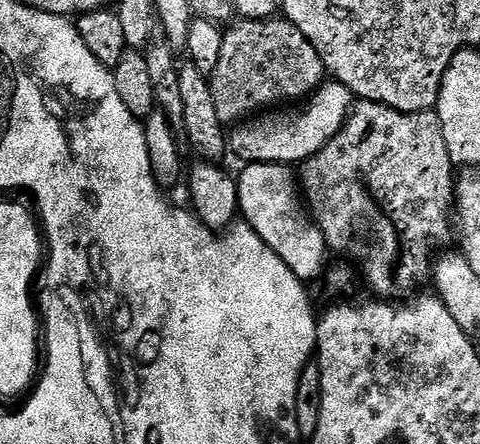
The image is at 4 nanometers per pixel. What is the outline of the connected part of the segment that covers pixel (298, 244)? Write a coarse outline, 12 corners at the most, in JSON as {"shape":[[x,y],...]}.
{"shape":[[287,165],[238,174],[240,214],[301,282],[330,251]]}

